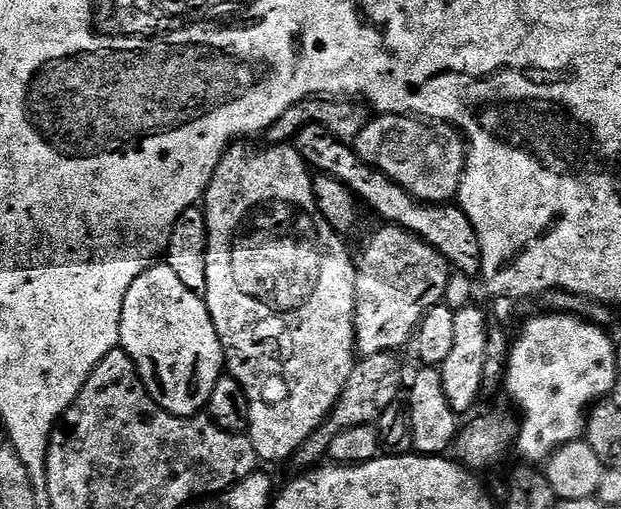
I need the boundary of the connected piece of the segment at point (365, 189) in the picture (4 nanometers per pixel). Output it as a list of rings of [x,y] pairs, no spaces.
[[[308,124],[299,129],[294,137],[294,147],[309,169],[331,176],[334,180],[341,180],[353,196],[365,205],[372,204],[373,210],[384,219],[384,222],[413,232],[430,247],[437,248],[455,271],[464,272],[473,278],[480,276],[482,250],[478,234],[470,218],[455,203],[425,204],[423,200],[416,199],[402,185],[395,184],[385,172],[380,172],[361,160],[351,143],[338,139],[329,128],[324,128],[321,124]]]

